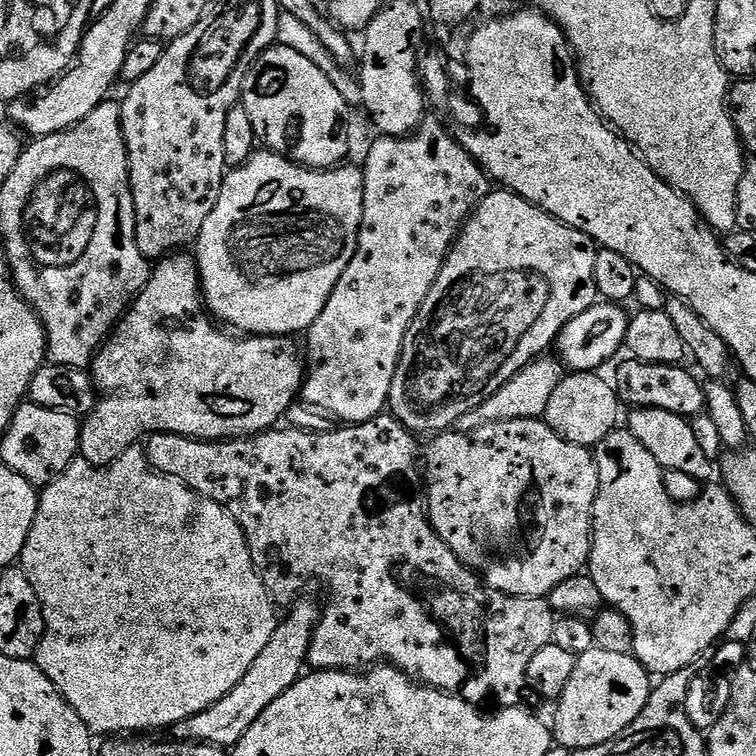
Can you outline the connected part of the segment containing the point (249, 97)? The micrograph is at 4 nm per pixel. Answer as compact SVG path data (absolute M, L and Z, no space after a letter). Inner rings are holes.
M277 43L252 63L243 82L242 106L254 122L257 141L267 151L313 170L335 168L347 161L350 105L309 58Z

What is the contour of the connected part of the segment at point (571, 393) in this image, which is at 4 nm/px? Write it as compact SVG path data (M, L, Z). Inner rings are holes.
M599 371L565 375L558 382L558 390L550 394L550 402L542 417L544 423L550 425L566 442L589 450L595 449L602 438L606 438L606 434L617 431L619 424L616 423L619 422L622 411L615 387L609 381L607 384L600 375Z

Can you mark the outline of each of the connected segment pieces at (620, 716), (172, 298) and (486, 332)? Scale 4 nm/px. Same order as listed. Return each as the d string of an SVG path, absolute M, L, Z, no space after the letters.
M592 648L582 654L574 666L570 682L556 708L554 740L561 748L593 748L623 736L642 714L654 687L653 677L632 654L610 654L610 650Z
M188 254L165 256L151 269L146 286L128 305L127 312L120 317L120 323L116 325L104 347L96 353L96 359L90 365L92 385L96 388L98 399L96 409L89 416L83 417L80 425L79 459L90 462L95 468L108 468L115 460L122 458L122 454L126 454L128 448L137 447L141 441L157 432L169 432L205 442L227 442L246 436L259 436L262 432L275 429L287 417L288 407L297 403L301 395L306 375L306 360L302 355L301 345L299 348L294 342L295 339L286 336L245 335L241 338L239 335L229 334L223 327L218 326L217 321L205 309L200 290L200 271L196 269L195 259L191 255L184 255Z
M507 190L489 191L486 199L481 204L477 204L464 227L460 229L460 235L457 236L455 244L448 252L448 257L444 260L444 269L438 274L434 286L430 286L430 294L426 294L418 314L412 319L412 324L408 328L404 348L400 352L400 361L394 374L394 382L390 386L388 395L387 411L390 415L413 434L421 434L420 432L439 434L455 429L462 417L473 412L478 406L482 406L482 402L486 402L494 394L498 394L498 390L502 390L502 386L506 386L506 382L510 382L514 374L521 372L533 360L543 357L547 353L544 351L547 348L549 351L555 345L557 336L568 322L578 318L580 314L598 303L594 282L594 258L597 251L596 241L546 214L529 200L524 200L521 196L516 196Z

